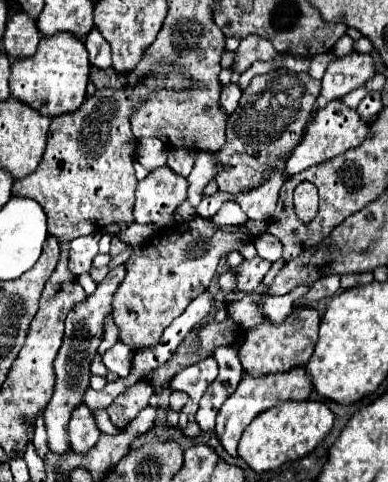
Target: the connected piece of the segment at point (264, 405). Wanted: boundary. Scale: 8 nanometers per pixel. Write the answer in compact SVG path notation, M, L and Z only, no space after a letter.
M304 367L290 369L288 373L274 373L274 375L268 375L268 377L262 377L262 379L250 379L250 375L244 375L236 393L226 399L226 403L222 405L222 409L216 417L216 437L220 439L222 447L232 457L236 457L238 441L240 441L244 429L252 423L252 419L256 415L260 415L266 409L276 407L280 401L288 401L288 399L290 401L304 401L304 399L308 399L310 393L312 393L312 381L304 373Z

